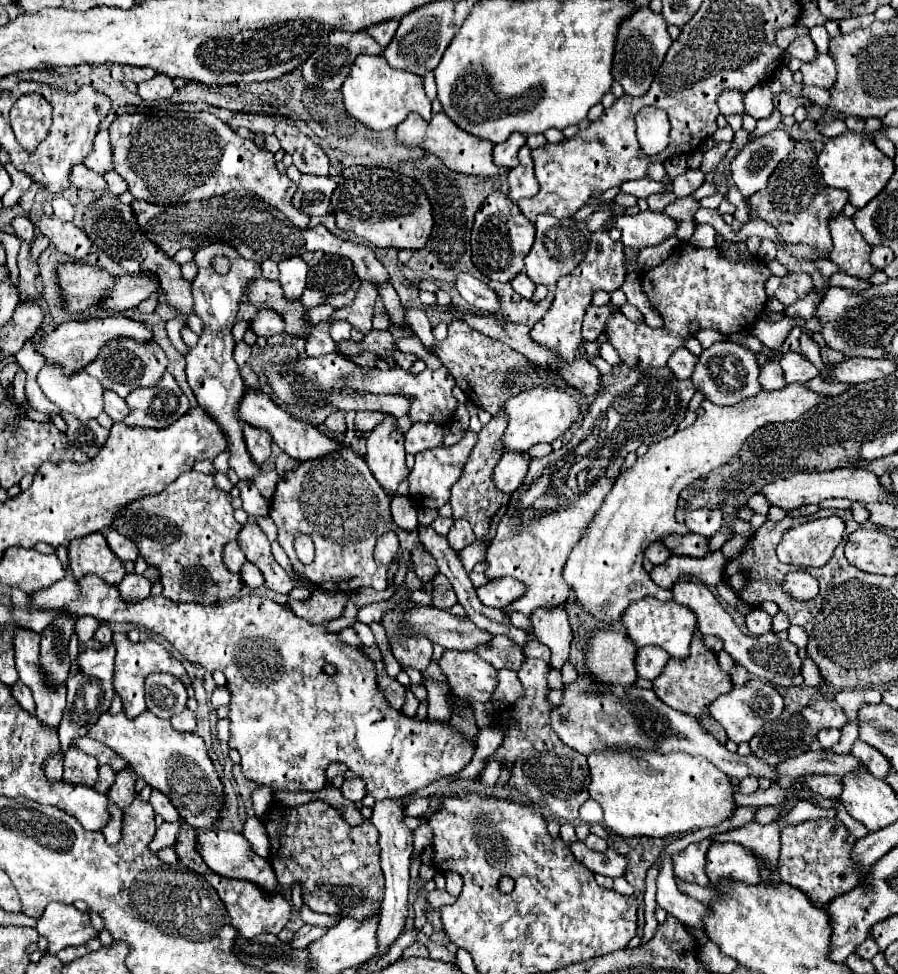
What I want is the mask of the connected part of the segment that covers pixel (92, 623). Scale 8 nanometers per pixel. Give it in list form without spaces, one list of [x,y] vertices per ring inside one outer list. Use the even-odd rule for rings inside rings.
[[[91,616],[78,617],[75,631],[78,632],[80,642],[88,642],[94,638],[94,632],[98,628],[98,620]]]

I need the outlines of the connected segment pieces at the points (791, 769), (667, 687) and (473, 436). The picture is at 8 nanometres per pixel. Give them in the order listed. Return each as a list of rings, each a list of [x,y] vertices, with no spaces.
[[[816,750],[804,752],[796,758],[790,758],[778,766],[780,772],[780,786],[788,788],[792,780],[800,774],[836,774],[846,776],[852,772],[864,770],[864,764],[856,760],[852,754],[834,754],[830,750]]]
[[[696,632],[694,640],[692,640],[692,646],[690,646],[690,654],[688,658],[684,660],[678,660],[678,658],[670,658],[664,672],[654,680],[654,692],[656,696],[668,704],[670,708],[678,710],[678,712],[684,712],[684,714],[690,714],[690,716],[696,716],[696,720],[700,721],[700,724],[704,726],[706,732],[712,732],[712,736],[716,736],[720,740],[720,744],[726,744],[728,738],[726,738],[726,732],[724,728],[718,724],[708,714],[704,714],[706,706],[720,694],[732,690],[732,680],[728,674],[724,674],[720,668],[718,668],[718,660],[716,660],[716,654],[706,650],[706,646],[702,644],[702,634]]]
[[[468,430],[466,436],[460,442],[456,442],[454,446],[448,446],[448,448],[438,446],[434,450],[416,454],[416,464],[408,474],[410,500],[420,508],[440,508],[440,506],[444,506],[448,502],[448,498],[450,498],[450,488],[460,478],[462,468],[464,468],[464,464],[466,464],[476,440],[478,440],[478,434]]]

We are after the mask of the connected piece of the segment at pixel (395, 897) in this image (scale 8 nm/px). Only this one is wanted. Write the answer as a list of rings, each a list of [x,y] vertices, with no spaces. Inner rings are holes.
[[[386,798],[378,800],[374,804],[374,814],[370,822],[378,828],[380,832],[380,848],[382,848],[382,872],[386,878],[386,894],[382,900],[382,910],[380,910],[380,928],[378,928],[378,956],[384,956],[392,942],[404,932],[406,928],[406,918],[408,918],[408,895],[410,886],[410,854],[414,850],[414,836],[412,830],[406,828],[404,824],[404,814],[402,814],[402,800],[400,798]]]

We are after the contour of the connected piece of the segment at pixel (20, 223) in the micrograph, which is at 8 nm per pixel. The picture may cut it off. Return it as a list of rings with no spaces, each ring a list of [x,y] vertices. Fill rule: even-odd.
[[[16,216],[10,226],[14,228],[14,234],[26,242],[32,242],[34,240],[34,224],[28,220],[28,218],[22,218],[22,216]]]

